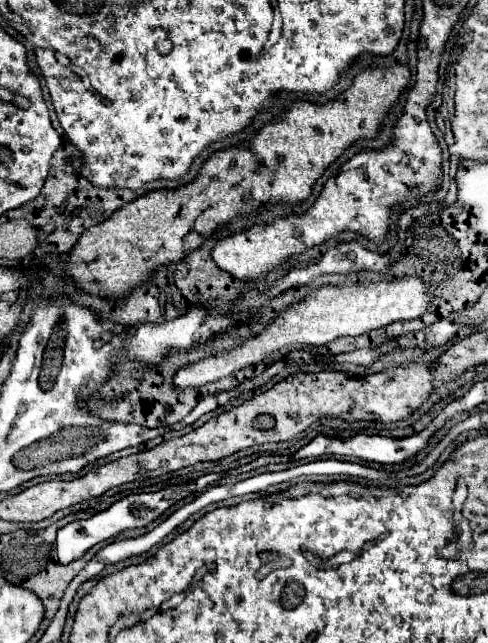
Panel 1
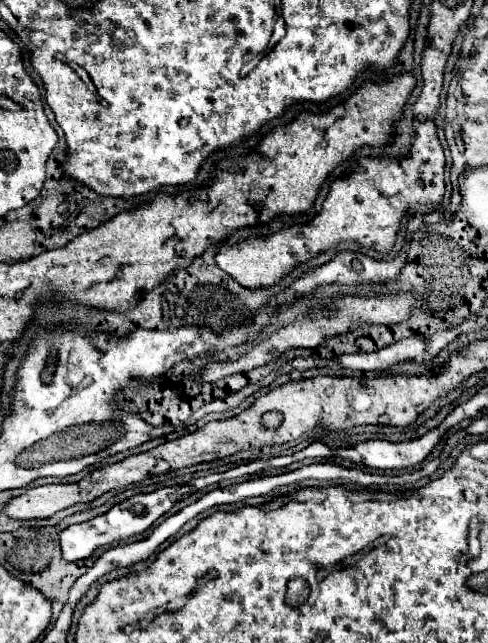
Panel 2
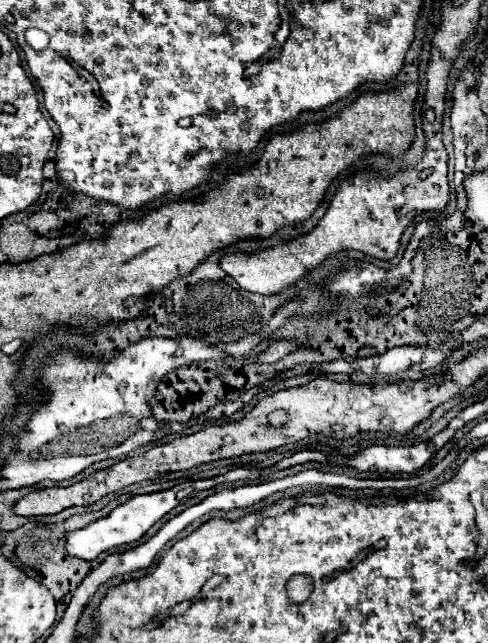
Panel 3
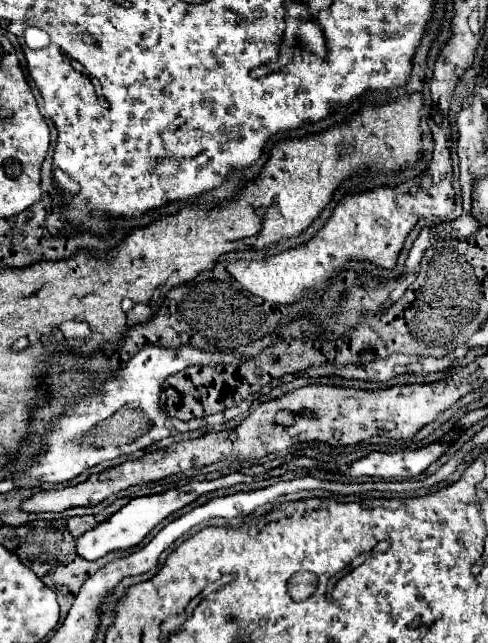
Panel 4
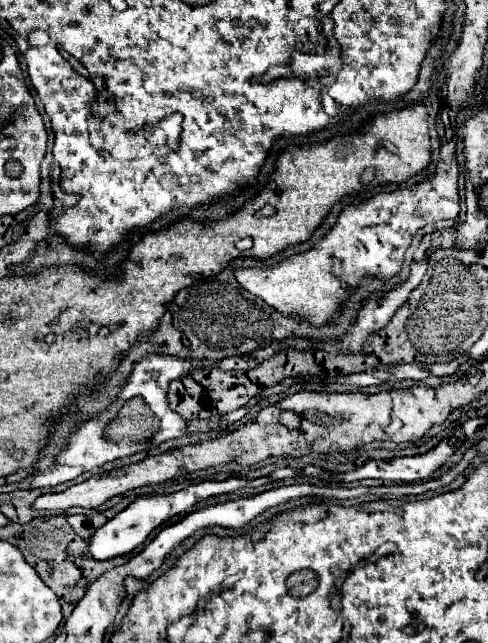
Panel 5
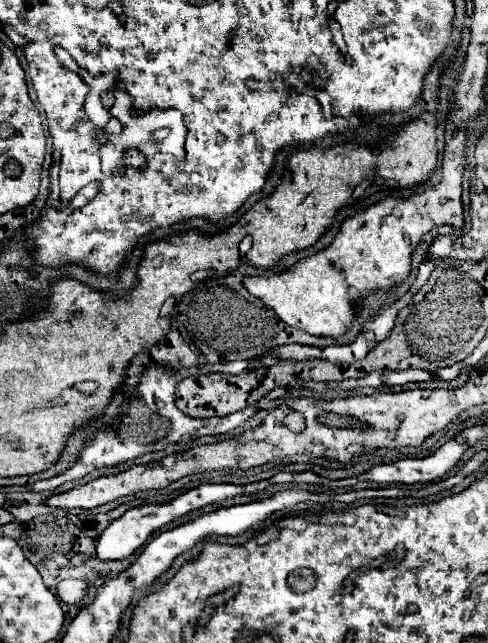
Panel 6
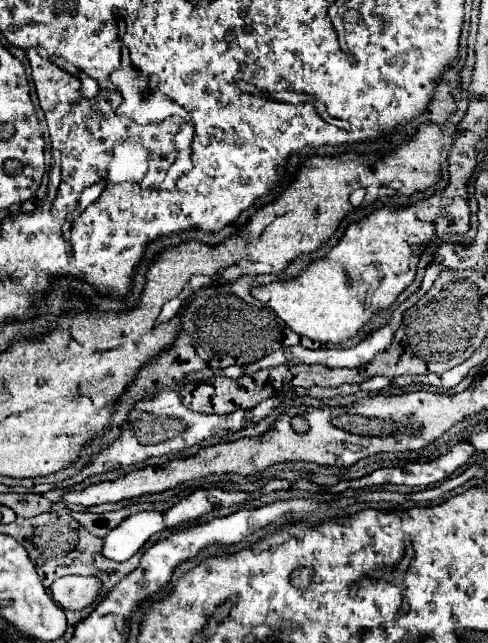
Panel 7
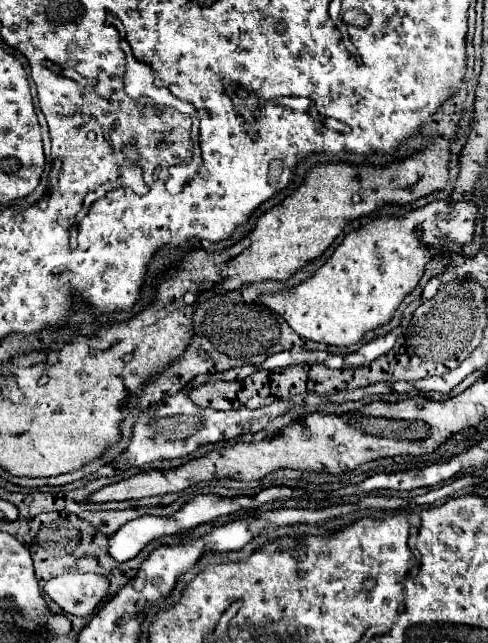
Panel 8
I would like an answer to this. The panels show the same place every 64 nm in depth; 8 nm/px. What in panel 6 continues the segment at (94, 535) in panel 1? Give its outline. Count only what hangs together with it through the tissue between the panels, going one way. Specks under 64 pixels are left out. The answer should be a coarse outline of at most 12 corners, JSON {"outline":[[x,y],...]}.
{"outline":[[200,484],[164,504],[130,508],[96,538],[100,560],[134,554],[154,530],[228,498]]}

